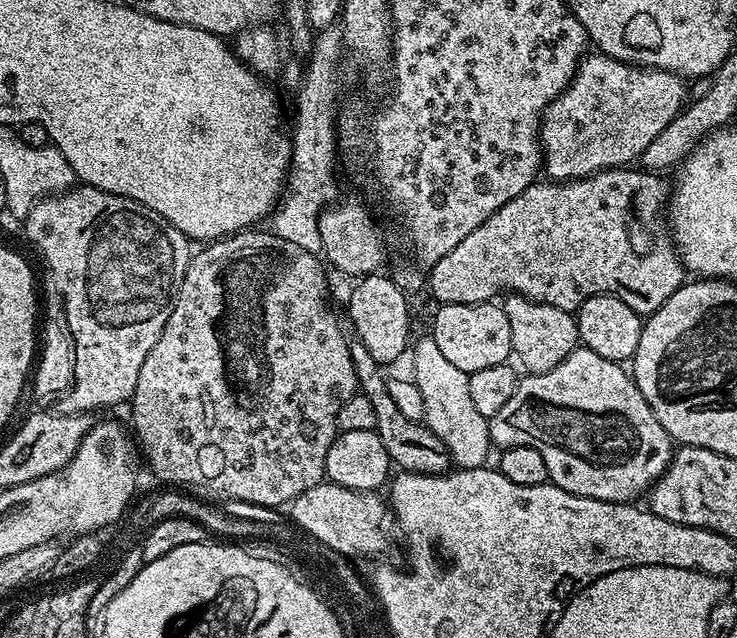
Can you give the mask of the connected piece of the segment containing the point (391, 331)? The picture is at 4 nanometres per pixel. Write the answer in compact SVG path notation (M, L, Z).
M373 274L365 276L355 281L356 289L348 296L348 316L352 319L352 328L355 339L362 342L362 346L366 346L366 350L374 357L374 362L378 362L381 366L389 366L400 355L407 353L410 348L410 340L408 344L408 331L412 328L412 316L408 313L409 297L392 281L391 275Z

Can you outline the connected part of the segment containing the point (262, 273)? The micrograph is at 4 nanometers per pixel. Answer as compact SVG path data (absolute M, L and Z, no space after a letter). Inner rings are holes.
M251 228L226 236L221 240L211 241L200 253L193 255L188 262L188 269L182 278L176 300L172 303L172 313L158 338L154 350L146 354L142 370L138 370L138 386L130 401L132 407L131 431L139 451L148 459L152 472L168 486L188 486L205 488L208 492L217 492L220 496L229 496L232 500L241 500L244 506L255 506L267 510L277 510L291 505L298 494L318 486L324 479L326 454L338 435L336 419L338 410L346 398L357 395L358 385L354 374L354 362L350 356L350 342L345 338L335 314L326 302L326 274L318 256L294 242L289 242L275 232L260 232Z

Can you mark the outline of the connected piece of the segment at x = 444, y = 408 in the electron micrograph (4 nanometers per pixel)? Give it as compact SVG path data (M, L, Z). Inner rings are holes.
M424 334L420 341L415 341L411 349L411 379L416 381L422 394L422 402L426 406L423 423L448 448L452 464L456 468L483 468L489 463L488 451L494 445L488 429L489 417L478 414L474 402L470 398L469 373L458 370L438 350L438 342L430 334Z

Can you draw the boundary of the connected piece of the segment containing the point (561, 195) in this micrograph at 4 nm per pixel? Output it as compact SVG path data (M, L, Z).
M628 166L607 168L605 172L596 172L592 176L584 176L580 180L537 182L531 184L526 190L522 190L522 194L518 194L518 198L510 198L510 202L506 202L506 206L502 206L494 214L490 214L490 218L486 218L486 222L482 222L482 226L478 226L478 230L474 230L474 234L466 234L466 238L462 238L462 242L458 242L458 246L454 246L454 250L450 250L450 254L446 254L446 258L438 258L438 262L428 273L426 281L427 287L429 289L432 287L432 296L436 299L435 303L437 305L487 304L503 297L505 294L515 294L550 306L558 306L558 310L575 313L582 306L582 302L586 302L586 298L591 296L617 296L622 298L622 302L626 302L626 306L630 306L630 310L634 310L642 318L651 316L653 312L658 311L668 301L670 294L677 292L686 283L686 269L679 252L676 250L676 245L672 243L671 239L664 238L661 244L656 244L660 240L660 235L663 232L665 235L666 232L664 219L670 195L669 189L666 184L664 188L663 182L660 181L663 179L657 173L643 170L631 172L632 170Z

